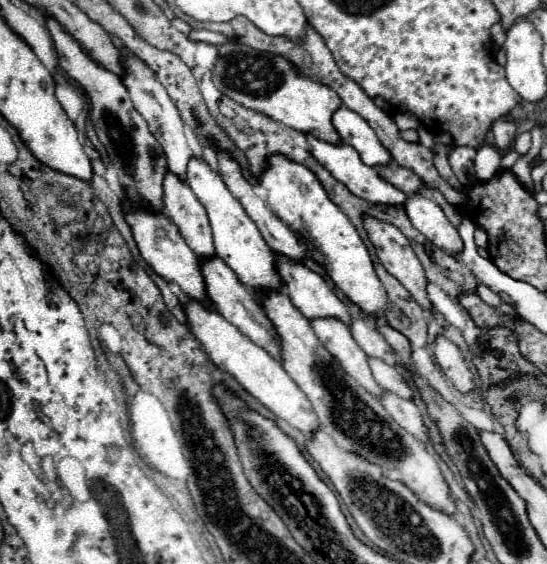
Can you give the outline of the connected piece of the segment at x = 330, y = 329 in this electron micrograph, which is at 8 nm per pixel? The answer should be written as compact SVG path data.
M313 318L311 326L321 344L335 356L335 360L345 368L345 372L359 384L363 384L367 392L379 396L381 388L371 376L367 354L353 340L347 324L341 322L339 318Z

